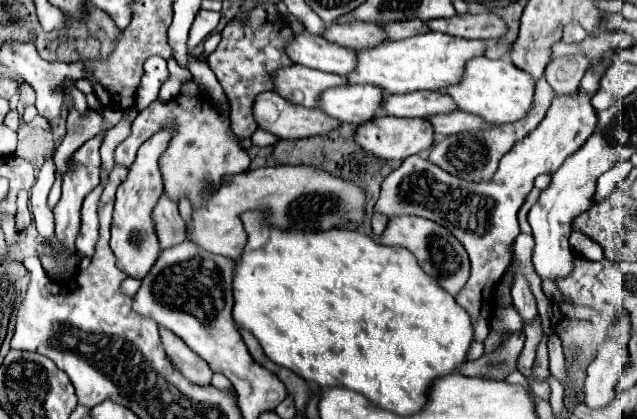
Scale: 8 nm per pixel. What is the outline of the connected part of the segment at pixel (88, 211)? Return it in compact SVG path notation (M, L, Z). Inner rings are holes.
M98 185L88 195L88 199L84 199L82 229L80 229L80 235L76 239L76 251L94 251L96 239L98 239L98 213L96 213L96 205L98 205L100 195L102 195L102 187Z

